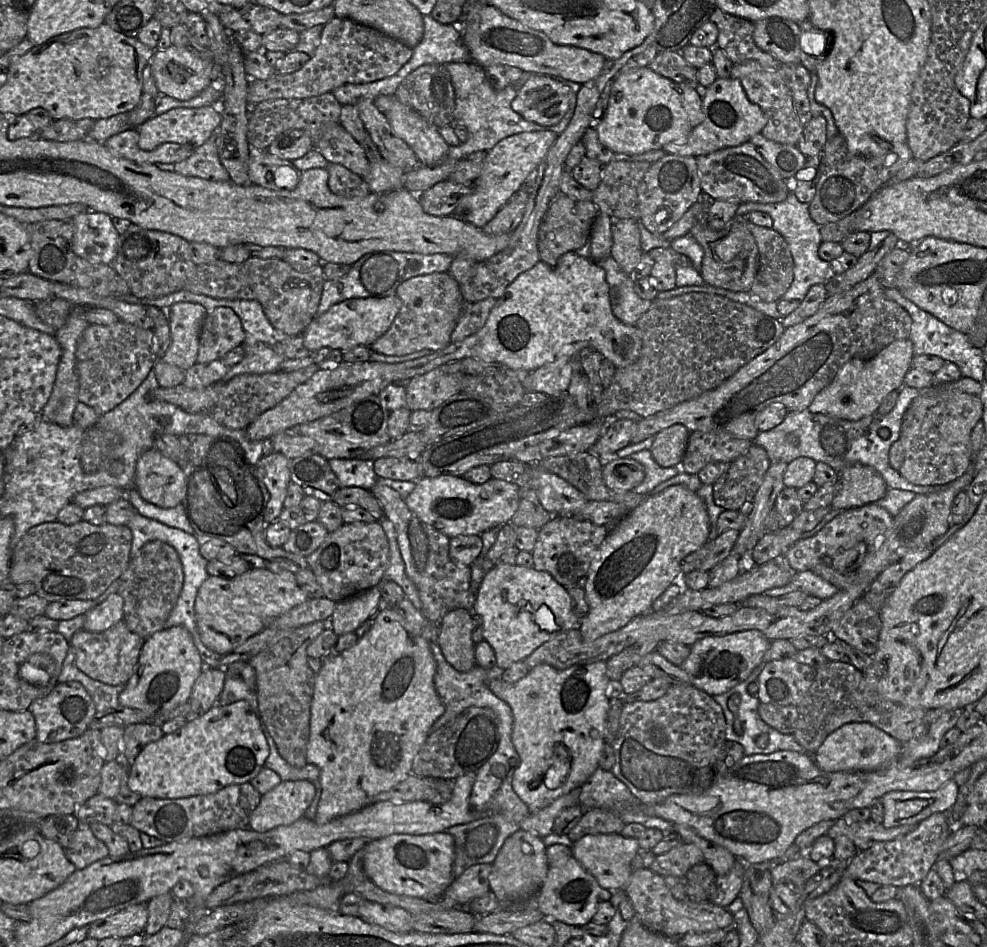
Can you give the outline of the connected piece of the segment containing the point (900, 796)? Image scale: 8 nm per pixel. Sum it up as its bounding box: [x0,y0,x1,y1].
[881,779,959,828]

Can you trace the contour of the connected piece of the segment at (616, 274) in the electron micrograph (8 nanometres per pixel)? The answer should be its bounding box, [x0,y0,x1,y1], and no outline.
[596,255,653,326]

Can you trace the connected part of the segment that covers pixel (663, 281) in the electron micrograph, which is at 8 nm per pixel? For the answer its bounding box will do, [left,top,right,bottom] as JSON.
[648,246,693,292]

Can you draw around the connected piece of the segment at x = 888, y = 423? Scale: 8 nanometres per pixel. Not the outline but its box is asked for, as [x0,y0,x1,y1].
[753,385,920,517]

